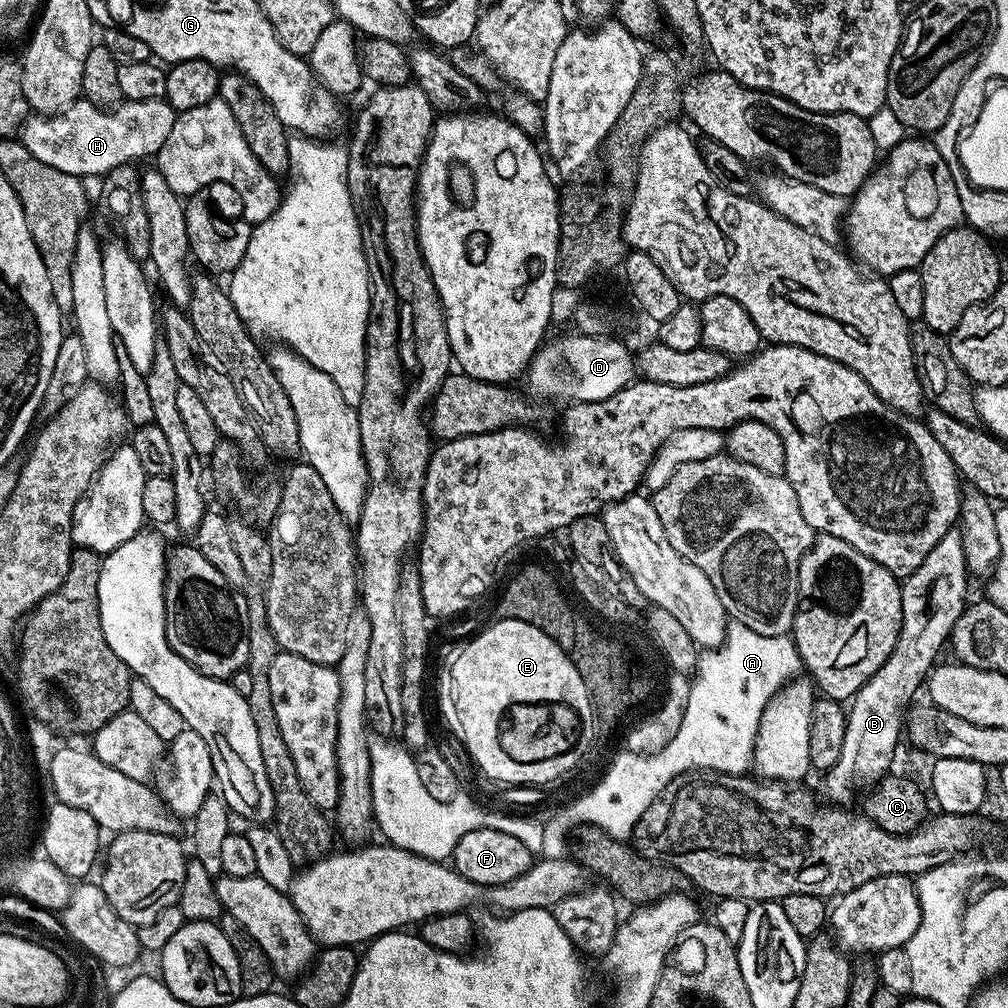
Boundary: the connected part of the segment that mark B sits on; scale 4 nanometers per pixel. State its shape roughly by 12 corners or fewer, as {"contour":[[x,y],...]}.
{"contour":[[959,531],[903,577],[890,658],[824,776],[848,806],[889,775],[906,713],[969,603]]}

